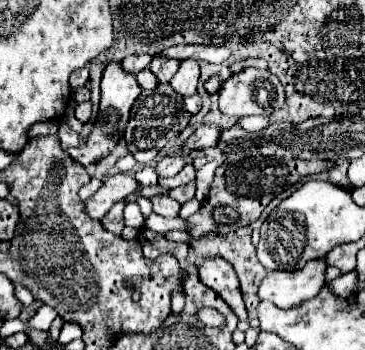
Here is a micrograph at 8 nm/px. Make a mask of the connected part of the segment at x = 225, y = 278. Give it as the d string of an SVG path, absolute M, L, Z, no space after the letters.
M221 256L203 258L199 262L199 280L207 288L215 290L231 306L231 310L239 316L239 320L247 320L247 310L245 310L245 302L241 298L235 268L225 258L221 258Z

